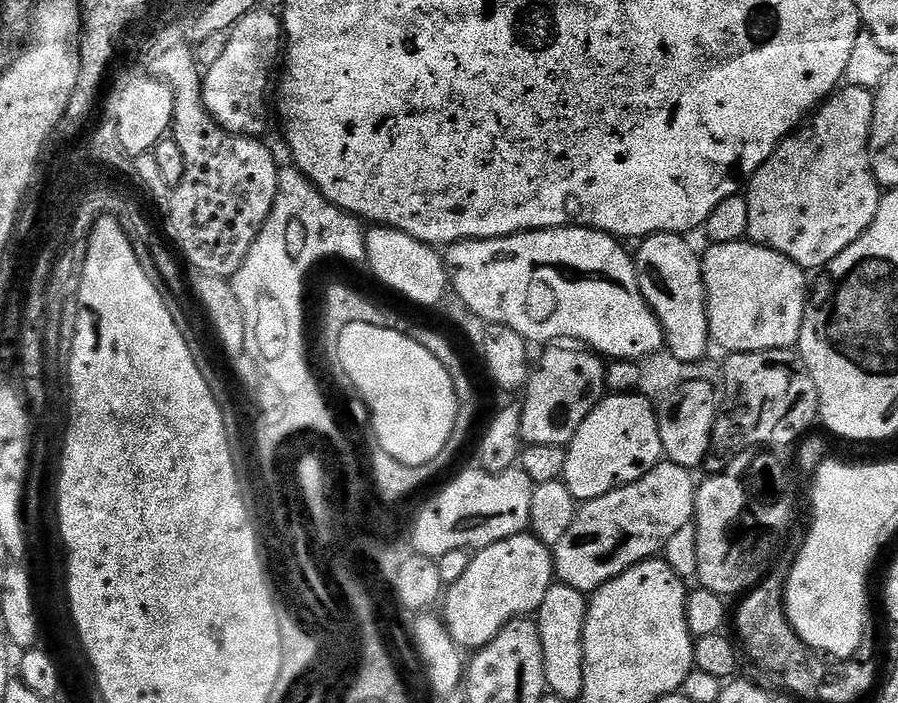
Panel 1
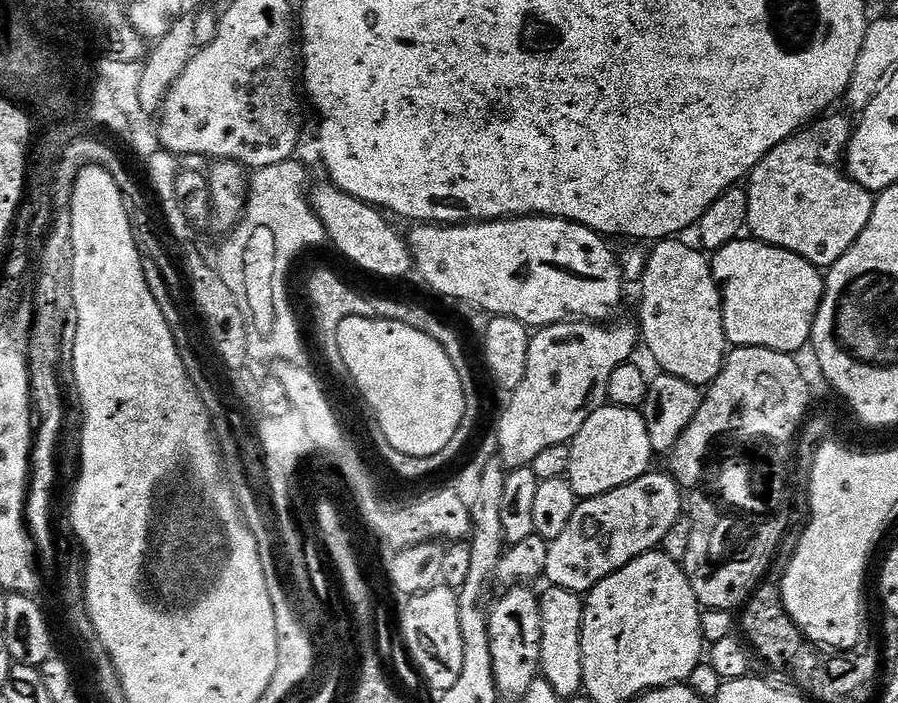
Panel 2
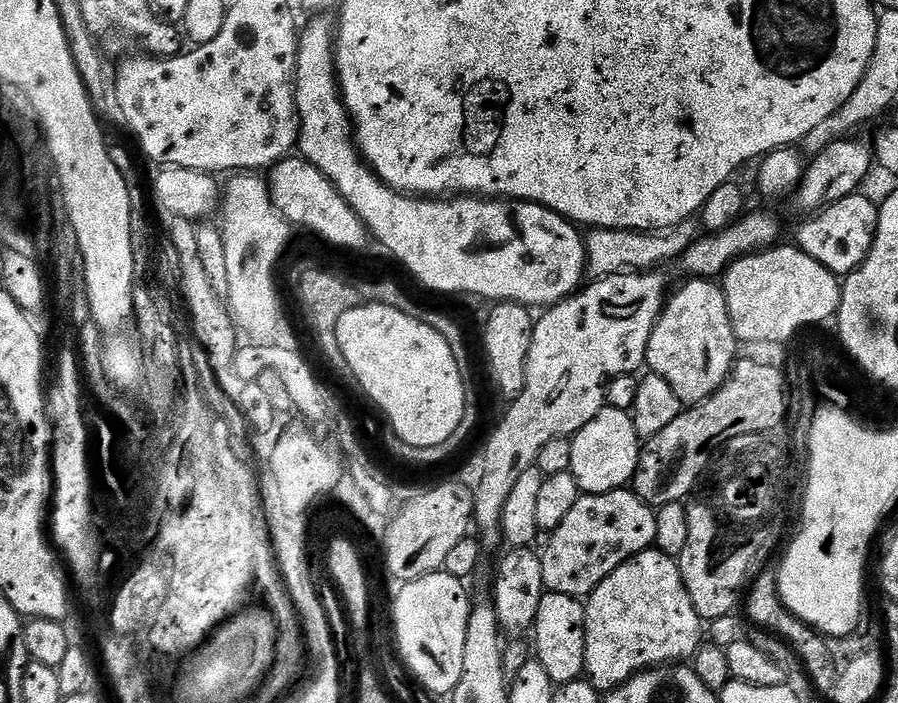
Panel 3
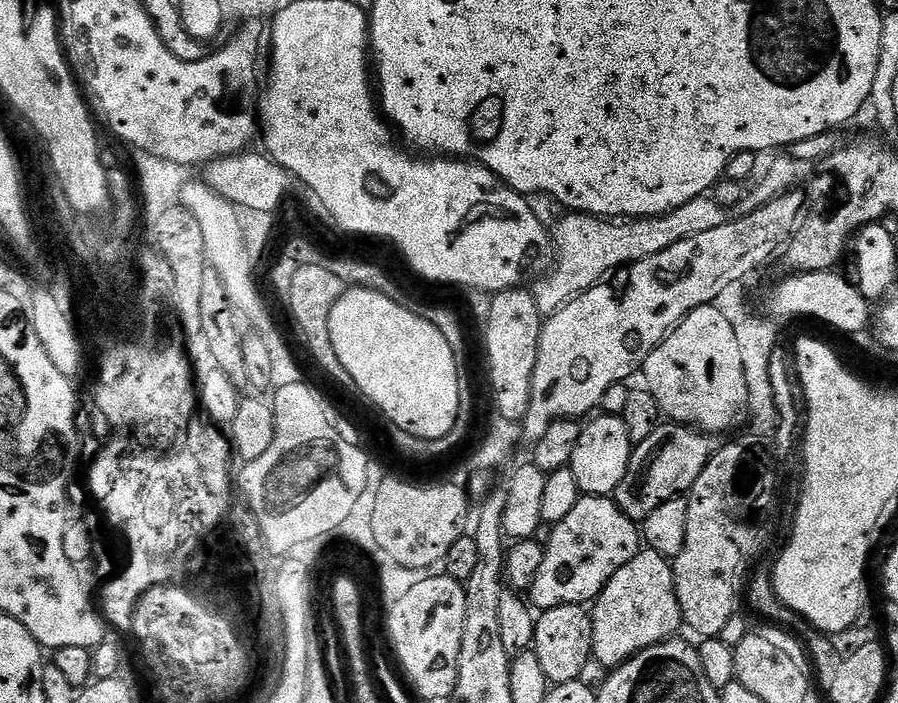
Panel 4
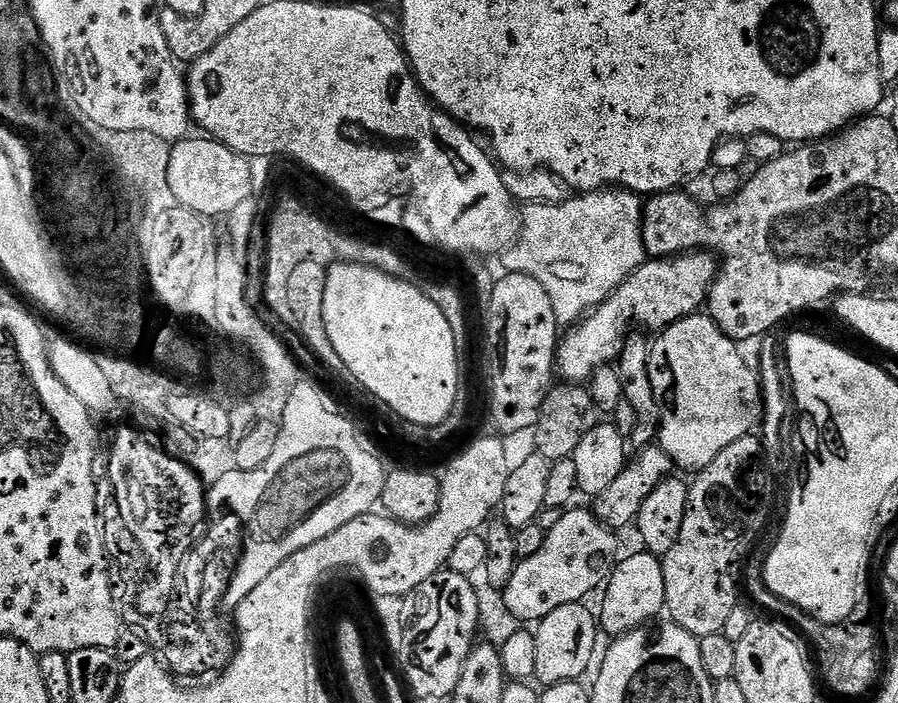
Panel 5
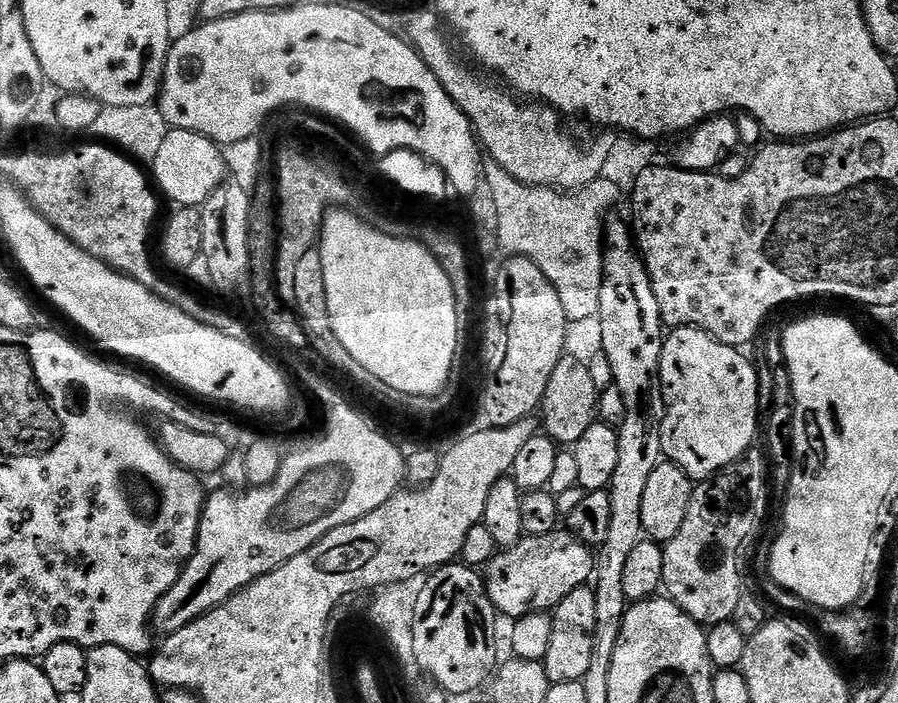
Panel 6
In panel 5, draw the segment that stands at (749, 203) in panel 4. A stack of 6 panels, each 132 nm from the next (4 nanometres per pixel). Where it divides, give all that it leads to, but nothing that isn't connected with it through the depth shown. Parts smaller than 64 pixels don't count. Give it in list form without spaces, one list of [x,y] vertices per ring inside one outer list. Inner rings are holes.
[[[536,169],[533,172],[523,173],[517,180],[518,184],[511,183],[509,192],[515,201],[521,202],[550,202],[552,204],[528,204],[522,208],[522,219],[518,224],[518,235],[515,244],[503,253],[502,263],[508,272],[522,272],[527,276],[538,278],[538,282],[542,282],[542,286],[546,286],[546,294],[550,294],[550,302],[554,302],[554,310],[562,326],[572,326],[584,319],[593,308],[597,308],[602,302],[608,300],[610,295],[616,288],[623,284],[624,279],[634,270],[638,270],[644,264],[646,253],[644,250],[644,239],[642,238],[642,226],[644,225],[644,204],[641,197],[637,193],[629,192],[627,188],[619,186],[609,186],[598,192],[585,192],[583,194],[573,195],[573,200],[565,200],[570,195],[570,190],[563,180],[558,179],[552,172],[547,169]]]

